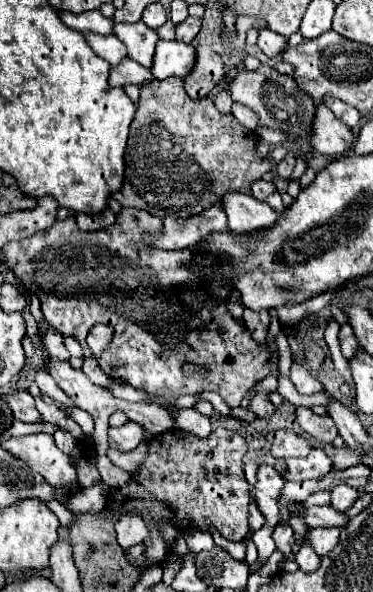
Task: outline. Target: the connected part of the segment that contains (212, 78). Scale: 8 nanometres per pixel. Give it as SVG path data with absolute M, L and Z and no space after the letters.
M197 46L197 64L191 68L189 76L183 78L185 90L191 98L209 96L217 82L225 76L221 56L209 46Z

